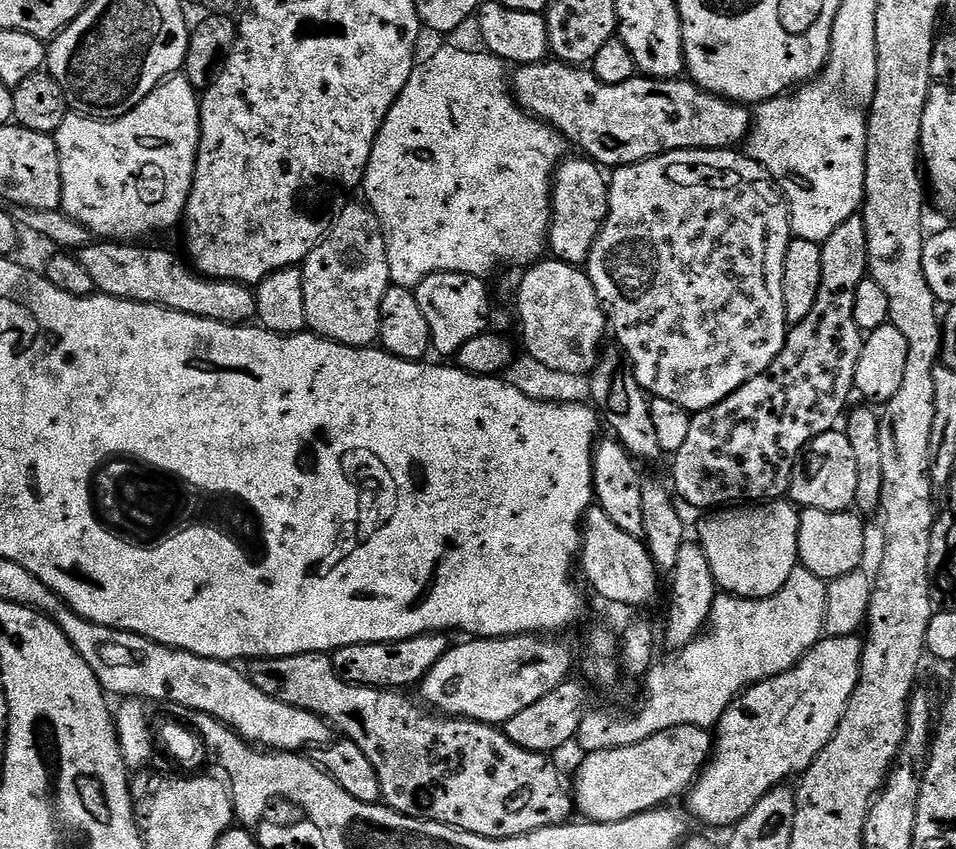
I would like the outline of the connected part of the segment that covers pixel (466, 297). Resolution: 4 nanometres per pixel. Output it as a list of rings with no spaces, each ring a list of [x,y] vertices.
[[[432,272],[414,291],[422,314],[426,314],[426,326],[430,326],[432,348],[440,351],[444,358],[455,357],[470,338],[481,336],[489,327],[488,288],[478,276],[467,276],[461,272]]]

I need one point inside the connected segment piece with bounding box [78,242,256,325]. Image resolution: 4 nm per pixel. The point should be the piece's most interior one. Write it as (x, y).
(123, 270)

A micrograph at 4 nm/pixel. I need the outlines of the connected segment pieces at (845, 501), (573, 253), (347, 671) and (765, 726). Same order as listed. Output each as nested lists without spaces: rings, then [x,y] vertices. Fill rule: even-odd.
[[[833,430],[826,434],[818,434],[800,452],[796,459],[796,465],[792,468],[792,477],[788,483],[787,499],[797,508],[813,508],[814,510],[826,510],[827,512],[846,512],[856,503],[858,494],[858,465],[854,463],[854,449],[850,446],[850,438],[842,430]]]
[[[568,158],[556,166],[552,177],[551,219],[546,229],[546,244],[550,252],[552,248],[551,255],[557,260],[577,266],[583,265],[587,261],[590,250],[604,225],[604,219],[608,217],[608,180],[606,176],[603,176],[605,173],[602,171],[601,165],[587,158],[579,159]]]
[[[429,634],[395,640],[389,644],[342,646],[331,653],[332,665],[338,678],[351,684],[361,684],[367,688],[408,690],[411,684],[412,687],[419,685],[426,673],[446,655],[450,647],[448,639],[444,634]]]
[[[859,635],[821,638],[790,670],[751,684],[736,696],[714,729],[714,751],[708,763],[686,793],[688,808],[693,816],[691,819],[701,820],[712,828],[731,829],[739,820],[746,818],[750,810],[754,810],[766,793],[781,787],[787,776],[795,777],[806,771],[830,738],[834,738],[842,722],[842,714],[860,677],[863,649]]]

